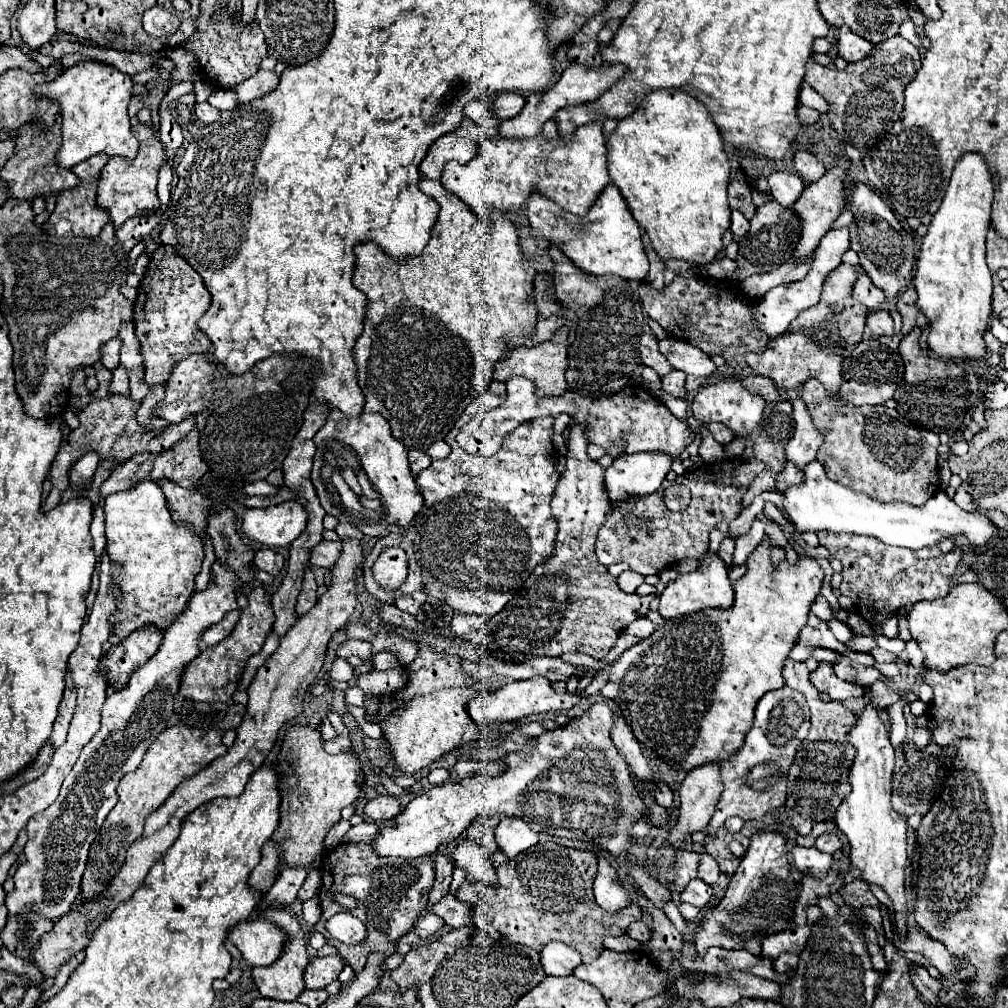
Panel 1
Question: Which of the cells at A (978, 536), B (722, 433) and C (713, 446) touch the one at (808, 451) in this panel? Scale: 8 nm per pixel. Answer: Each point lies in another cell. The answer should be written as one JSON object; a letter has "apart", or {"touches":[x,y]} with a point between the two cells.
{"A":{"touches":[808,464]},"B":"apart","C":"apart"}

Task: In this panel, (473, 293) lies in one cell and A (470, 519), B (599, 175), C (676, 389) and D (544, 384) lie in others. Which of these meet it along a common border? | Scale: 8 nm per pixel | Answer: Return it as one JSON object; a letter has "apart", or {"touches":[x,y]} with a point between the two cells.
{"A":{"touches":[462,414]},"B":{"touches":[469,207]},"C":"apart","D":{"touches":[498,362]}}

